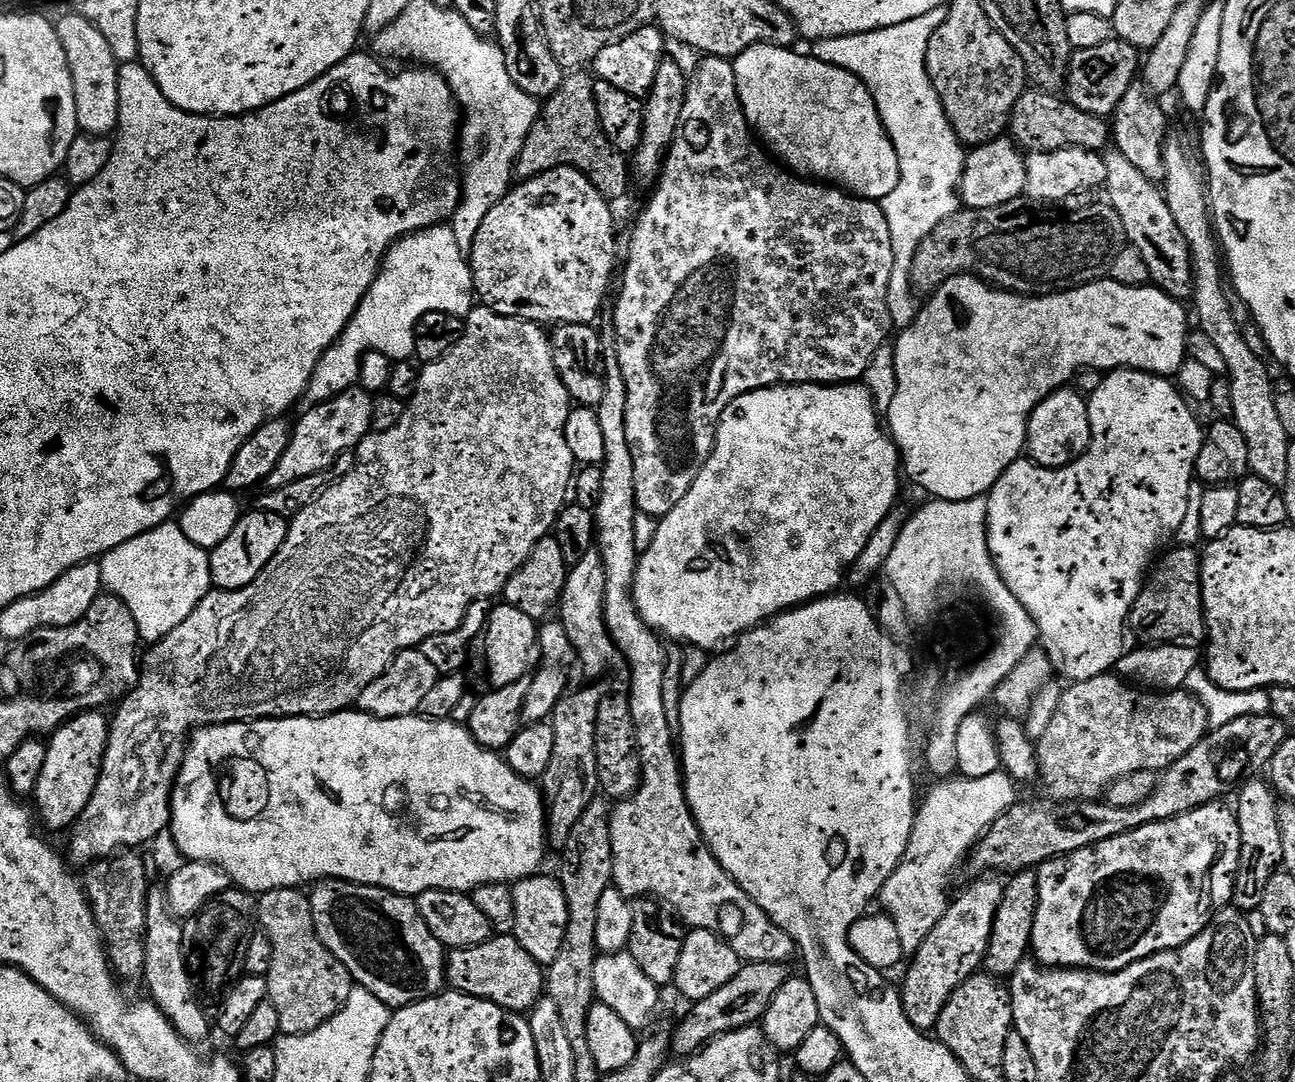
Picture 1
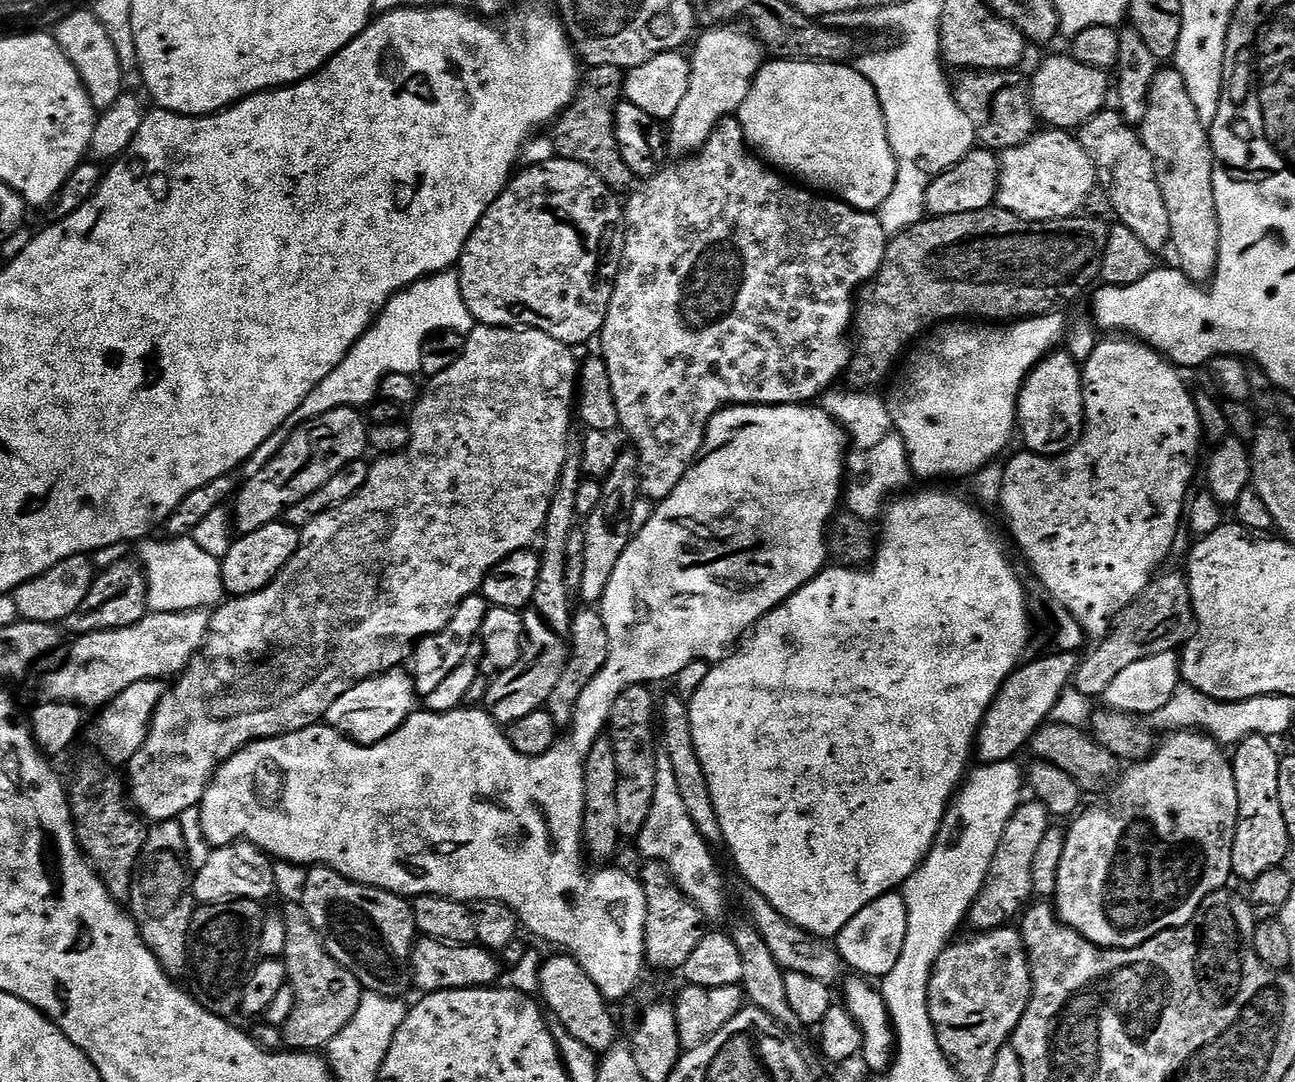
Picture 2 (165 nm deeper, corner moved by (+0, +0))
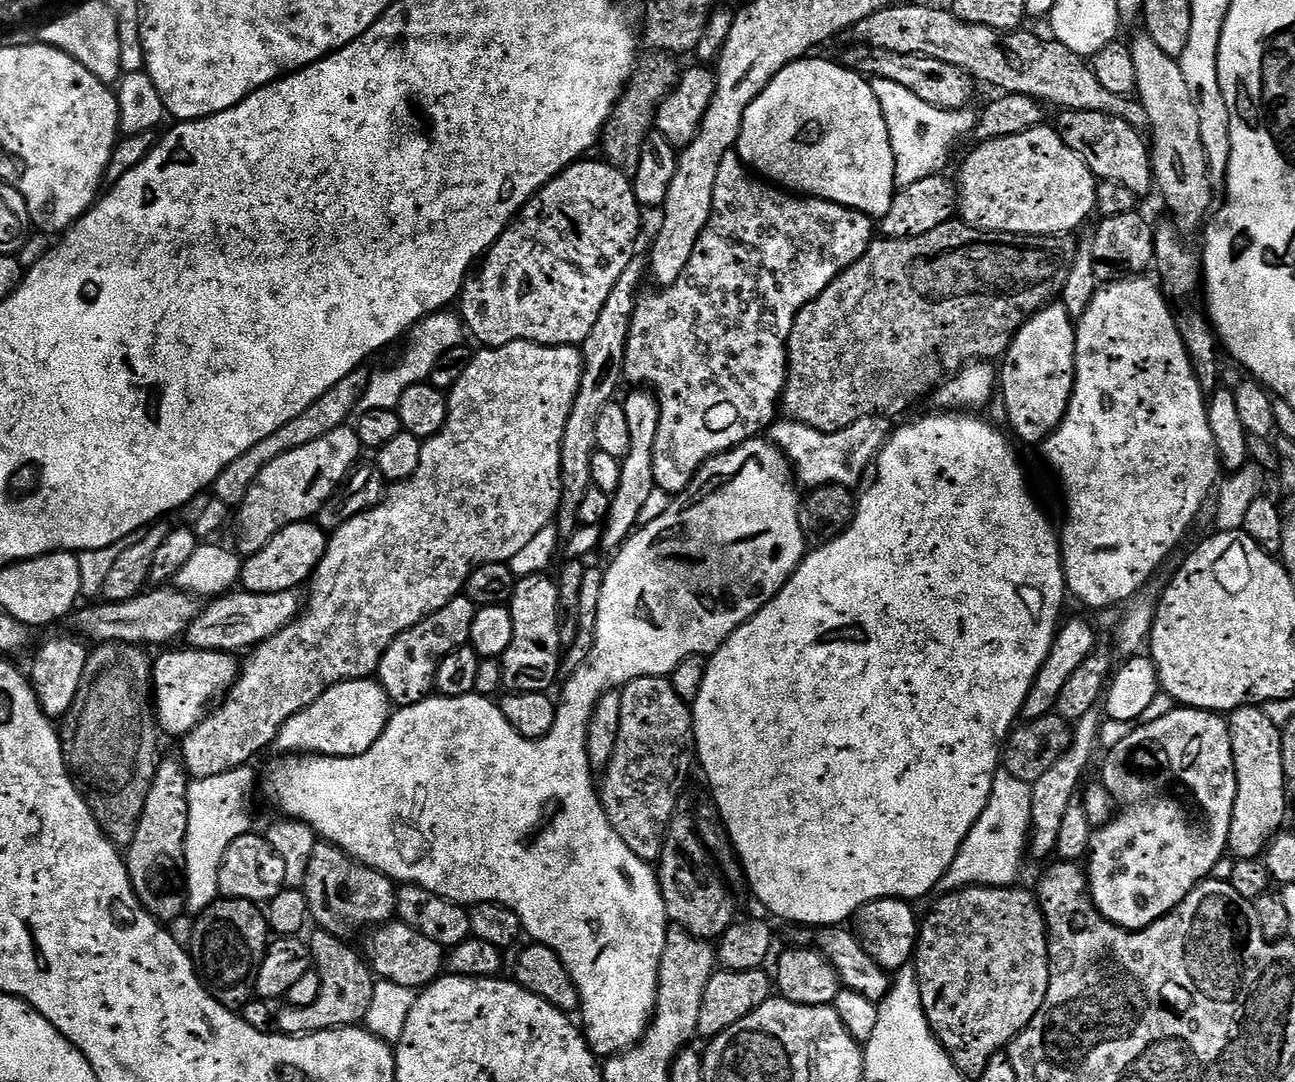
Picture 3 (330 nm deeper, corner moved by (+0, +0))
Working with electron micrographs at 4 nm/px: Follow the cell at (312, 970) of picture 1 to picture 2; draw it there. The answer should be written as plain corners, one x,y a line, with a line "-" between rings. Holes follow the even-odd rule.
285,903
282,917
286,930
282,959
288,975
288,987
294,990
294,1014
290,1014
284,1023
284,1043
298,1052
324,1050
330,1041
342,1034
342,1030
346,1030
346,1022
354,1018
362,989
358,978
354,978
350,970
342,967
324,949
322,938
306,918
303,903

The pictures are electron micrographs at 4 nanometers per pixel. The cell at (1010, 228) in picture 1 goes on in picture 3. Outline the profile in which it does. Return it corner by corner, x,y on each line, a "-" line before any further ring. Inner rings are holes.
953,218
947,224
938,226
926,234
918,234
918,238
902,238
890,240
887,238
873,239
872,244
818,298
810,303
796,315
794,326
790,330
788,339
788,380
784,383
782,397
782,412
787,419
797,420
819,432
837,432
854,422
867,416
883,416
893,418
900,416
911,404
919,402
923,396
931,397
936,389
949,379
950,374
955,374
967,364
983,358
988,362
996,362
1007,352
1016,331
1024,325
1029,316
1048,307
1063,293
1066,278
1070,278
1070,270
1074,266
1074,258
1078,247
1077,241
1072,241
1071,235
1062,236
1015,236
1005,232
979,232
971,228
959,218

